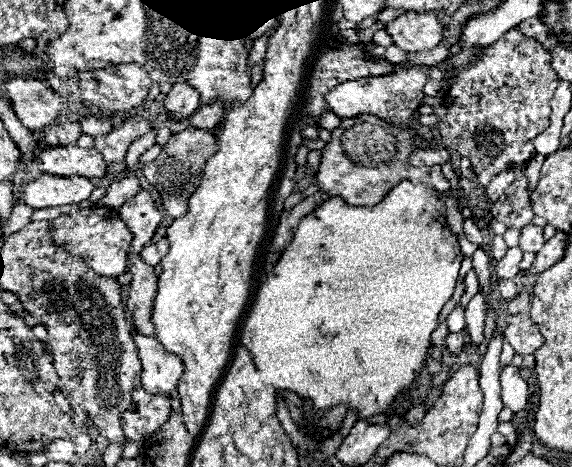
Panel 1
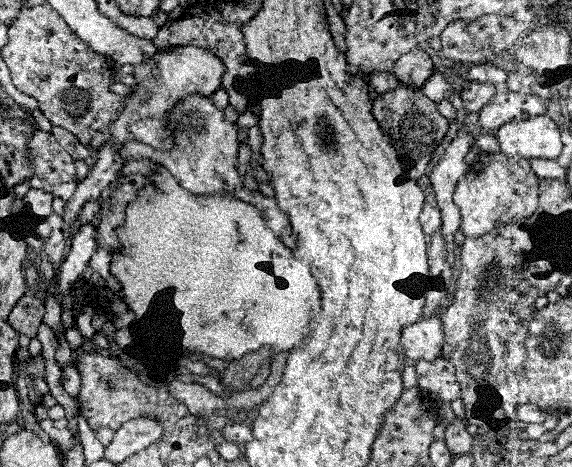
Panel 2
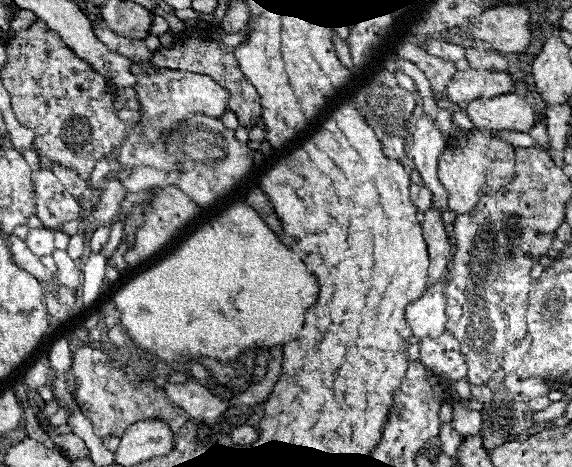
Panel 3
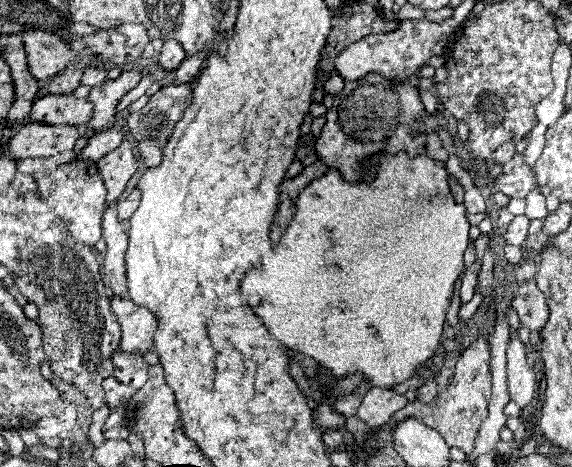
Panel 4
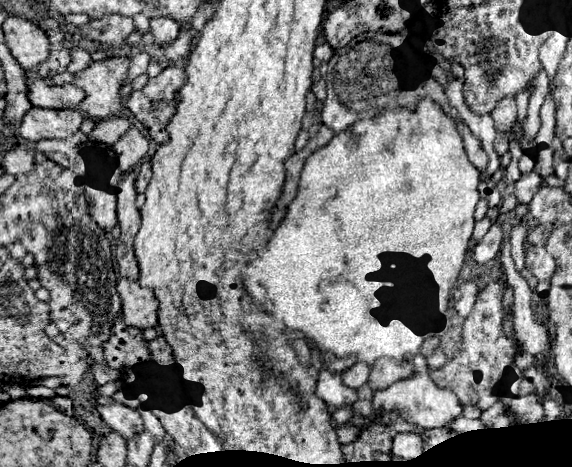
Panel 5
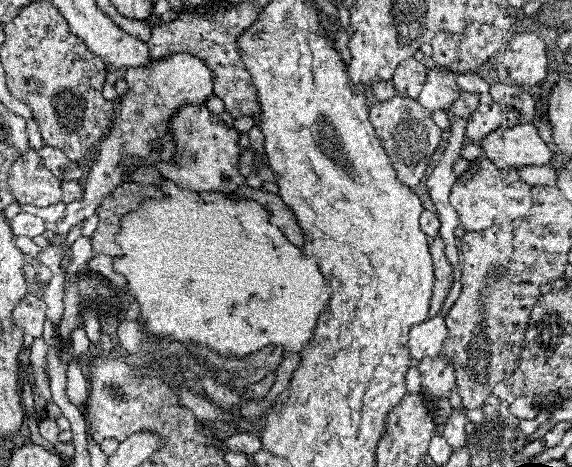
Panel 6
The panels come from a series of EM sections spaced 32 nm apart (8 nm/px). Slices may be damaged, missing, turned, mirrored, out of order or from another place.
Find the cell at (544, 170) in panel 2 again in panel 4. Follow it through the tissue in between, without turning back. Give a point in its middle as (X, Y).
(33, 166)

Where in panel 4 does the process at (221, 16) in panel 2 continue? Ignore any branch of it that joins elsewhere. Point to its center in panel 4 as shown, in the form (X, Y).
(353, 21)

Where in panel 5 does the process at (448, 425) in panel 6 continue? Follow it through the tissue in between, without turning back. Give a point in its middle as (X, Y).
(122, 419)

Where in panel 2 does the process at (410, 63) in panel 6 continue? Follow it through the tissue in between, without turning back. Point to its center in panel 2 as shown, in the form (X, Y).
(414, 69)

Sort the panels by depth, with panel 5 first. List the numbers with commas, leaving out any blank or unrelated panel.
5, 4, 1, 3, 2, 6

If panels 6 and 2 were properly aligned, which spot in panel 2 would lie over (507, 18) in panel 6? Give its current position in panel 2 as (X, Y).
(529, 10)

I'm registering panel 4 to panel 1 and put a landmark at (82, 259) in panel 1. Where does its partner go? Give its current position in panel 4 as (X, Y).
(63, 223)

